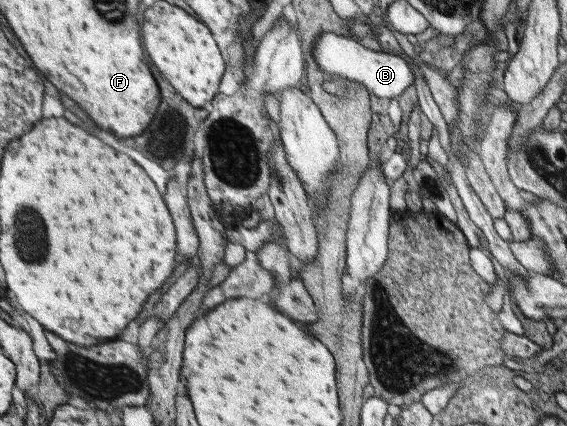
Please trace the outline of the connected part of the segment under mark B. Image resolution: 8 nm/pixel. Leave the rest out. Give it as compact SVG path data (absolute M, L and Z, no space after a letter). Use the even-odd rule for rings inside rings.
M332 32L320 35L316 39L315 46L312 47L312 55L320 70L324 71L329 77L340 77L346 80L352 80L362 84L372 92L372 95L380 98L392 99L402 93L408 85L414 81L411 65L406 65L404 57L368 49L358 44L350 36L333 34Z

